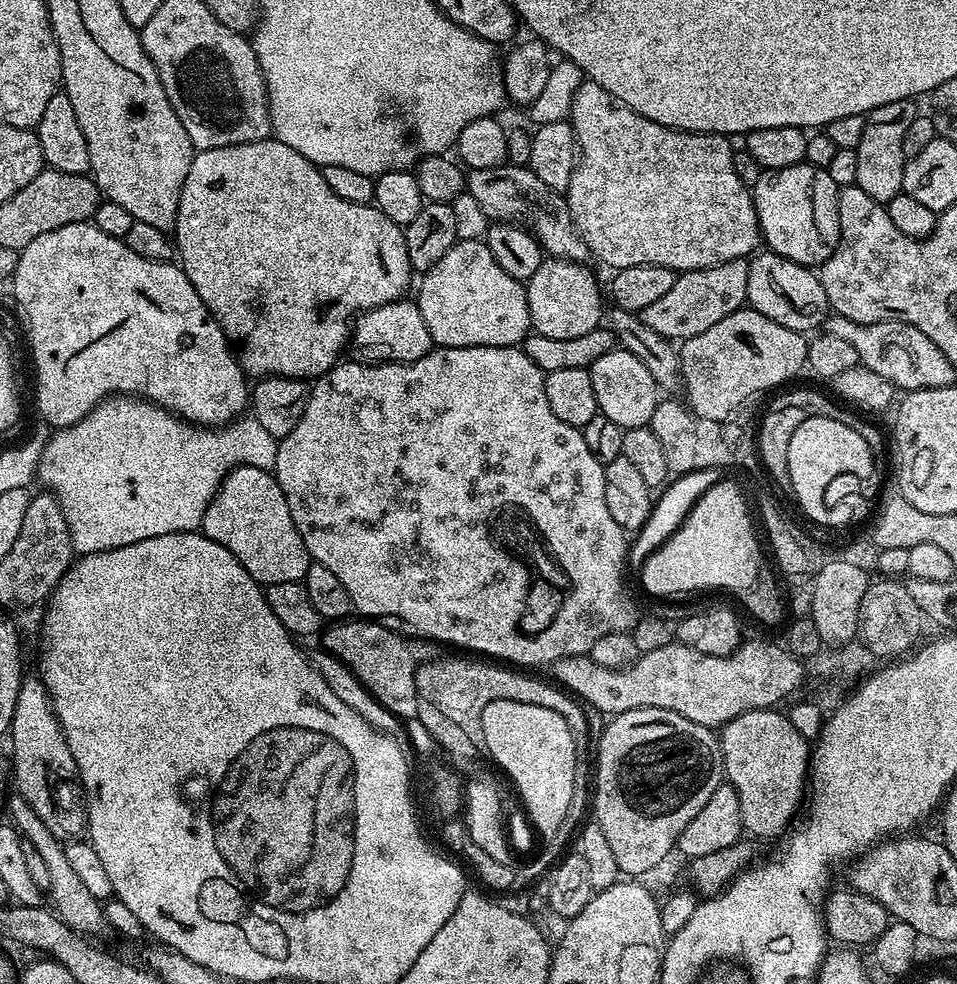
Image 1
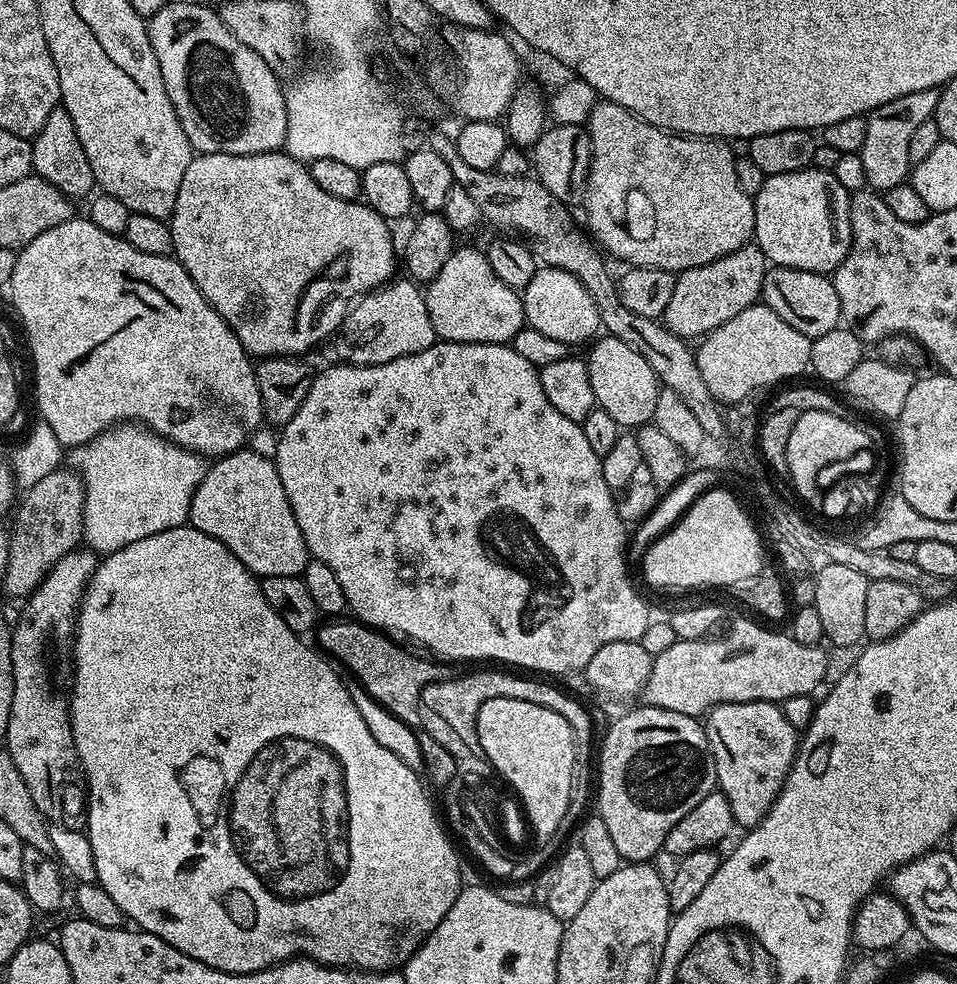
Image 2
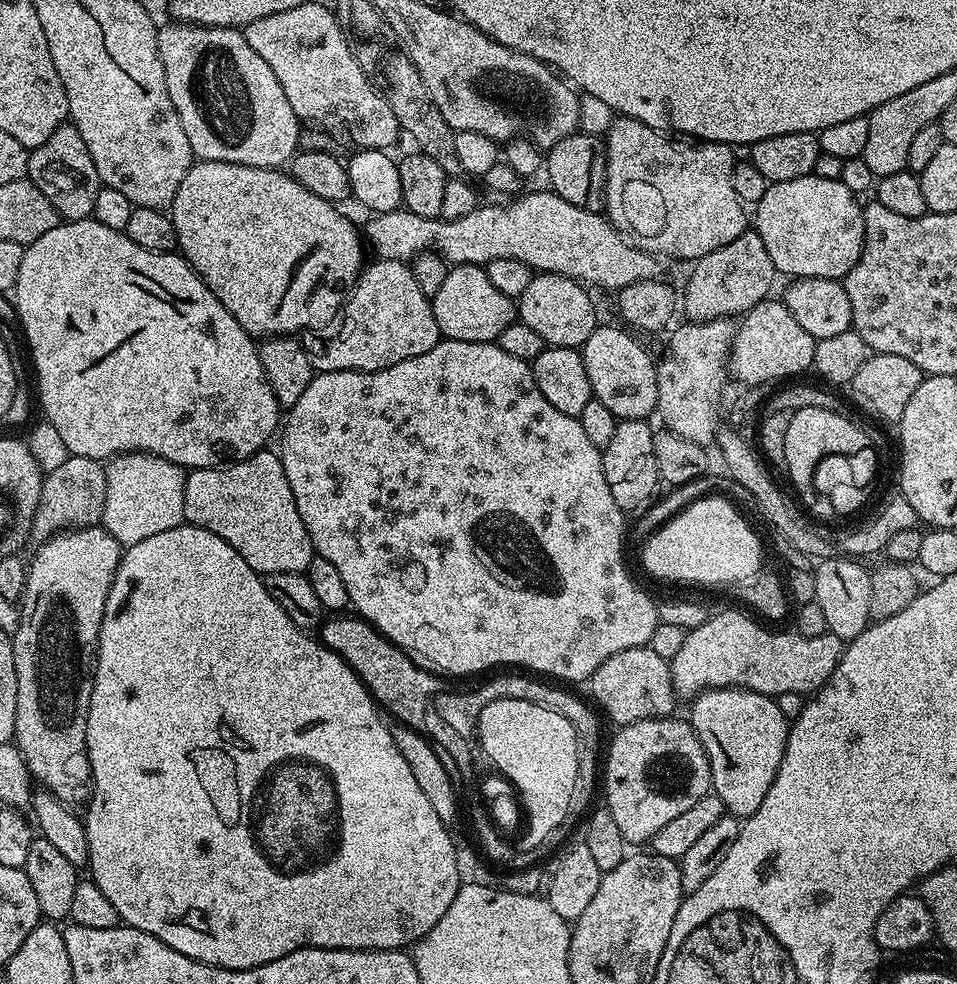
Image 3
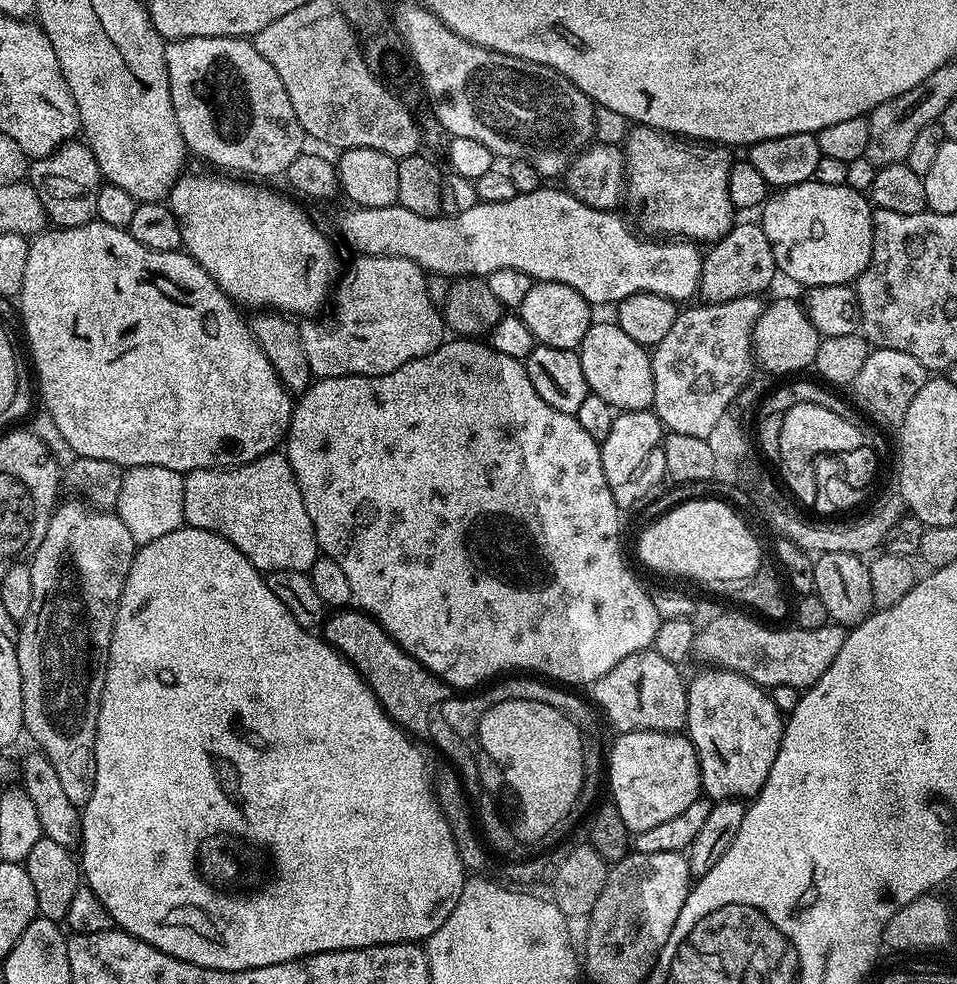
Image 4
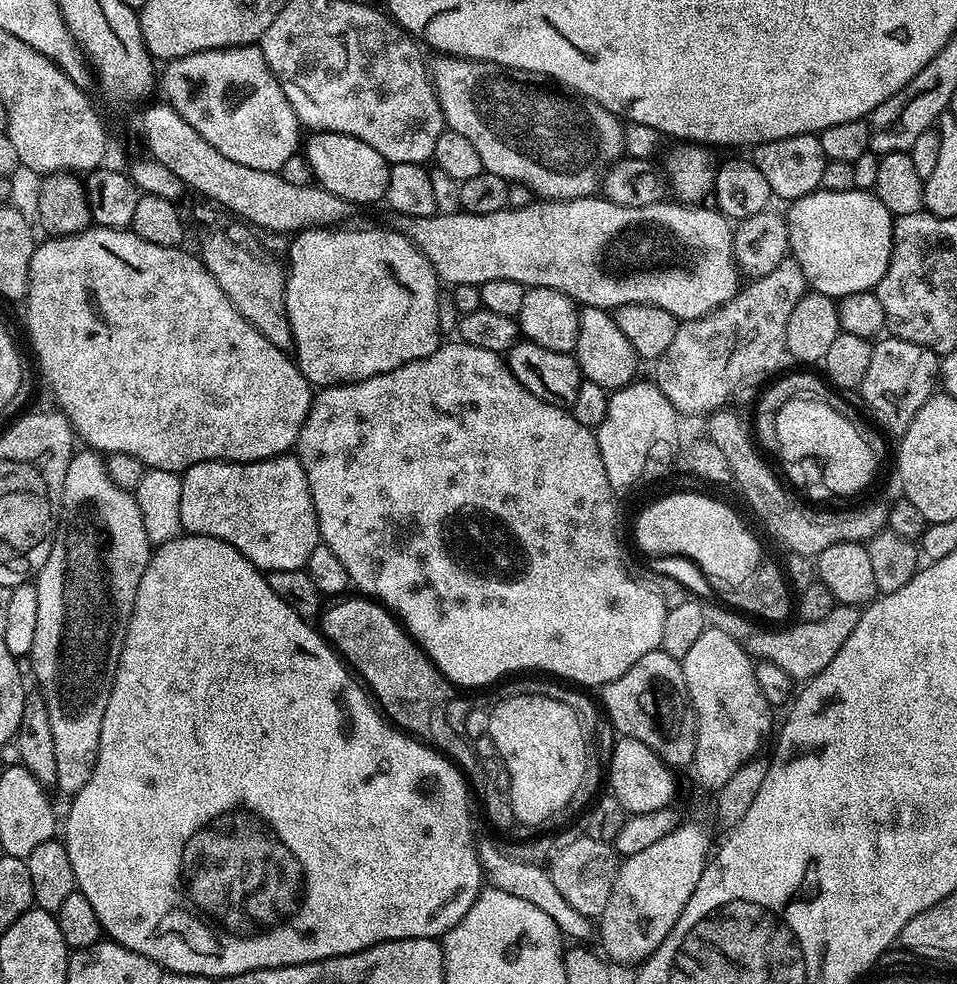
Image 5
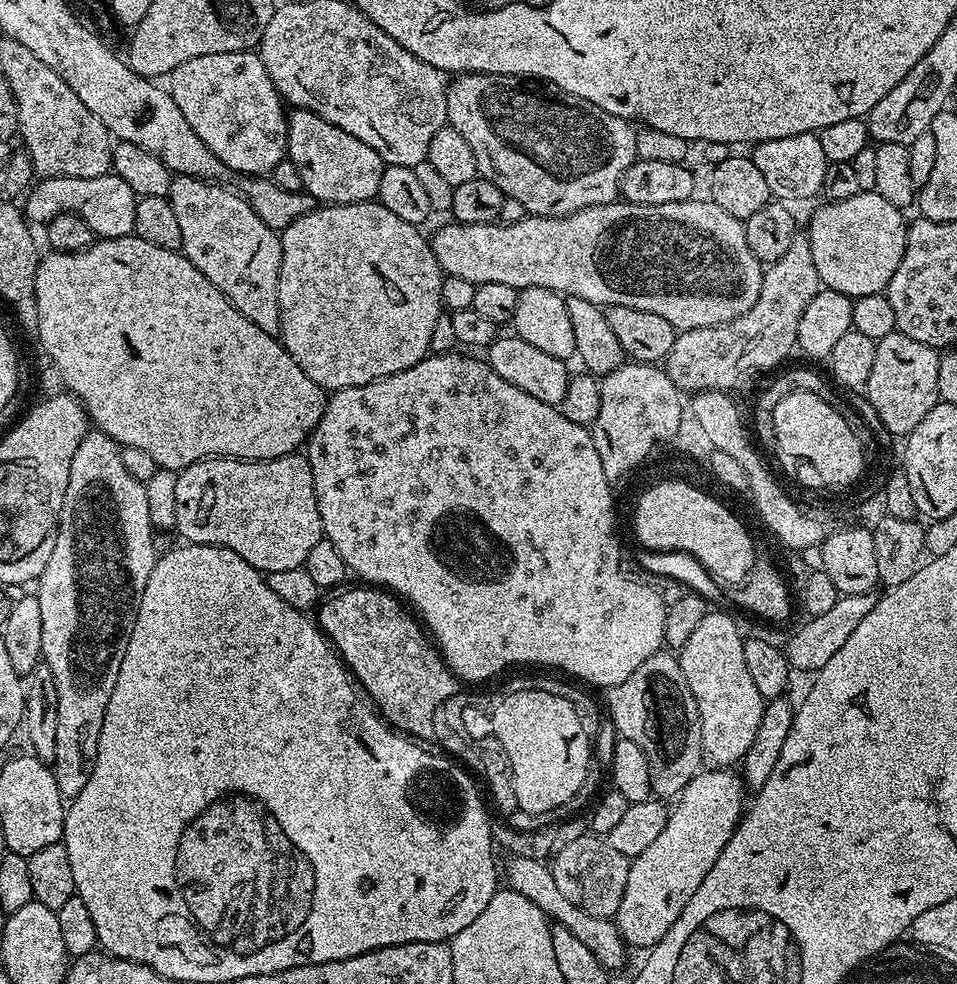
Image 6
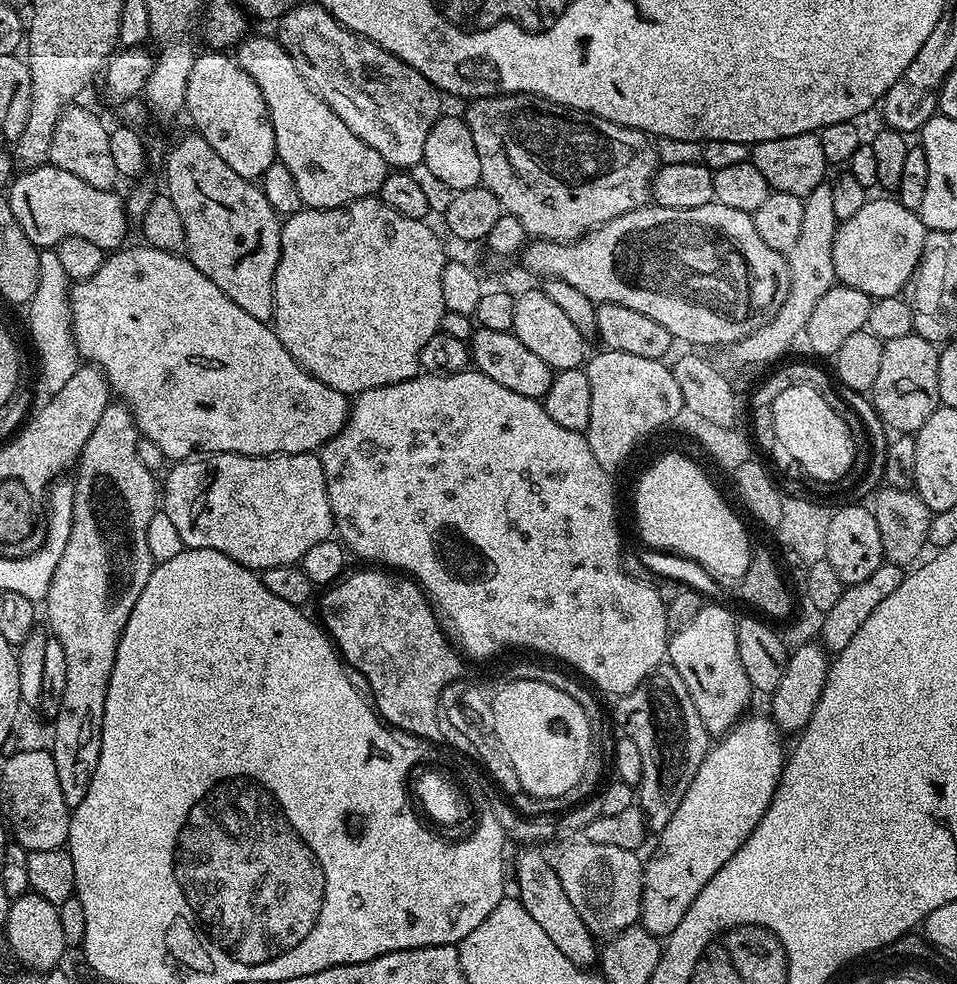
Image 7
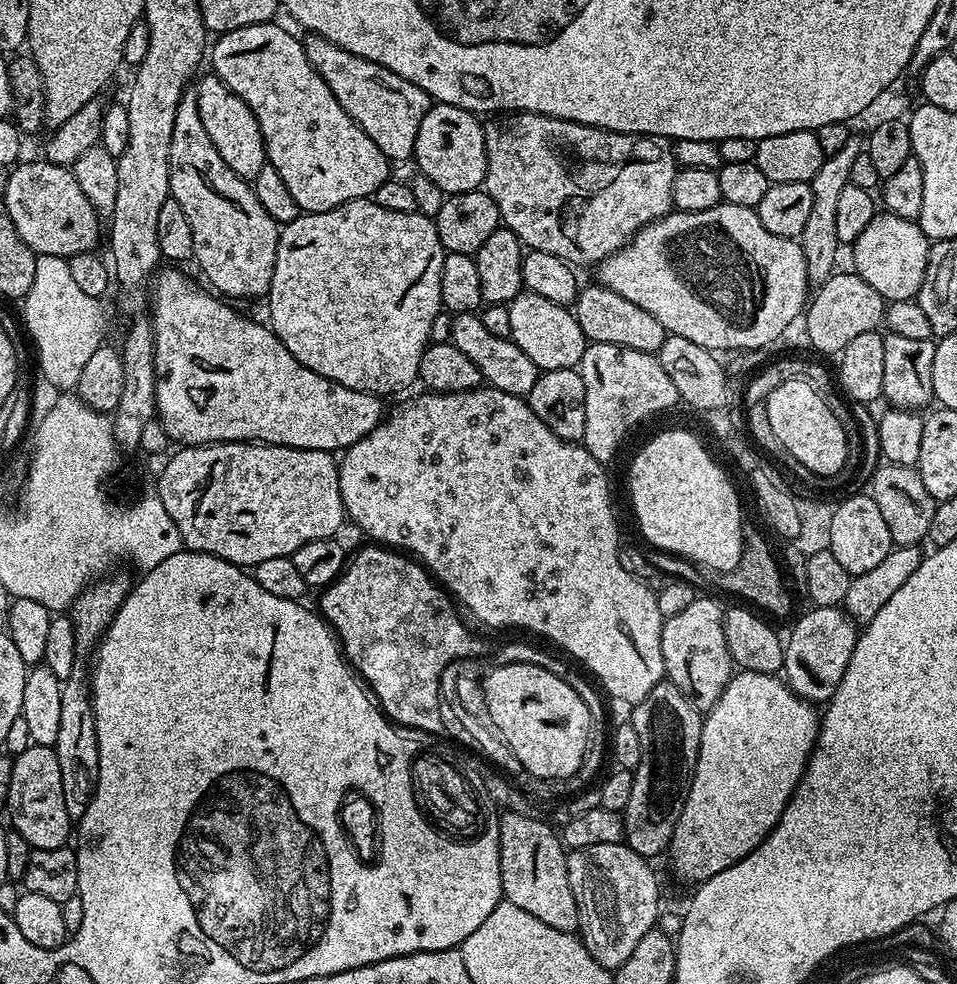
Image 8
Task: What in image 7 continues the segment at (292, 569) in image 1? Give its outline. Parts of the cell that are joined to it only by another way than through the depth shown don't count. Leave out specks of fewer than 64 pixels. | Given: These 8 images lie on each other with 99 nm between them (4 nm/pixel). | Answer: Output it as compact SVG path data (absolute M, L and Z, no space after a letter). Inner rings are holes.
M213 452L197 454L187 460L173 463L167 469L168 477L162 480L162 512L168 515L174 531L180 535L184 548L205 548L218 550L218 554L226 554L226 558L234 558L242 566L253 570L263 570L287 564L299 565L302 554L315 546L317 542L329 539L334 532L334 521L330 510L330 498L326 494L326 474L322 470L322 462L316 452L299 452L298 454L278 454L277 456L243 456L229 452Z

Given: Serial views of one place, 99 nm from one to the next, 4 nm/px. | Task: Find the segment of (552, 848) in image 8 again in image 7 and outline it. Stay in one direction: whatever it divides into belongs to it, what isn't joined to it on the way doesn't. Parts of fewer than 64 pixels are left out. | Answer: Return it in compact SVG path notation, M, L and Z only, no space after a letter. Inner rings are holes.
M524 846L519 849L520 853L516 856L516 888L520 891L520 905L526 910L526 914L530 914L530 918L534 918L534 922L538 922L538 926L542 926L542 930L546 930L550 942L554 942L554 946L558 946L558 950L562 950L562 954L566 954L570 962L581 966L595 965L598 960L597 937L593 936L586 922L582 922L582 914L574 910L570 898L566 898L566 890L562 890L562 882L558 878L553 861L547 860L538 849L536 846Z

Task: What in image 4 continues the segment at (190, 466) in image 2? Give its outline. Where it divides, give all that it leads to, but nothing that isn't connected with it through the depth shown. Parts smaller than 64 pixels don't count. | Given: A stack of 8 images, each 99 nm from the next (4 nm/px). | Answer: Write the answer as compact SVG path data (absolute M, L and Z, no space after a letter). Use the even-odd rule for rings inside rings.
M138 466L127 469L124 473L122 490L118 501L118 514L137 545L154 542L154 538L162 538L162 534L170 534L184 524L184 476L174 470L166 470L166 466Z

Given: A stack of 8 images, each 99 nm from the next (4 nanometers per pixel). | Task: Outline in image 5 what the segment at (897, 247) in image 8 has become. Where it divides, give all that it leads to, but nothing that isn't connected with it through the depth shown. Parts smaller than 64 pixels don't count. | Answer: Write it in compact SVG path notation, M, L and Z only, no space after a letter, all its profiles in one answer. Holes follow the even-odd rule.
M817 190L791 201L789 208L792 209L786 212L786 219L790 256L802 270L807 287L811 291L839 298L876 289L878 282L882 282L882 274L886 274L890 266L894 217L890 210L886 210L886 206L882 206L882 202L875 194L868 190L851 192Z

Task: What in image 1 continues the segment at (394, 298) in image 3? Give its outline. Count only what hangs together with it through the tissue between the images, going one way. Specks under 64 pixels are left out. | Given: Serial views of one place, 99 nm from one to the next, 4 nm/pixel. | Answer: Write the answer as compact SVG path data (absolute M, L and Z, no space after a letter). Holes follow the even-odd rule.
M408 298L360 313L350 328L351 359L357 364L409 364L425 356L433 347L430 330L426 330L426 322L422 322L419 306Z

